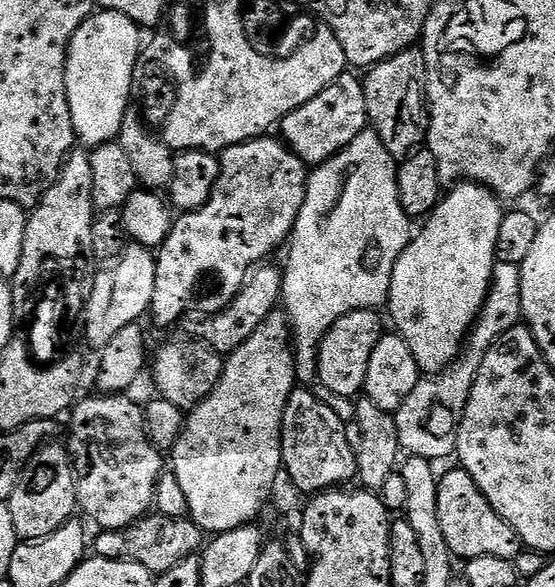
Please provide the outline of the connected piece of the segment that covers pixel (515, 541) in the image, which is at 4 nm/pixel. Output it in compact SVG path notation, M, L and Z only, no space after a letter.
M464 469L456 470L449 471L446 475L442 474L437 480L439 525L443 529L443 537L447 541L450 552L461 561L484 555L516 560L523 551L517 530L499 513L495 513L485 494L477 488L475 481Z

